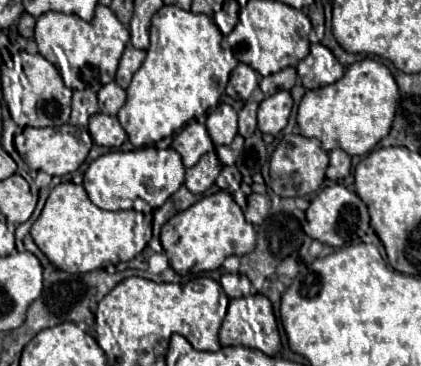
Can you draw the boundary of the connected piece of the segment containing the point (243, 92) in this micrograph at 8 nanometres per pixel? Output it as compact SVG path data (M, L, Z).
M238 64L230 74L226 94L234 100L248 100L256 88L258 88L258 72L254 72L248 64Z

